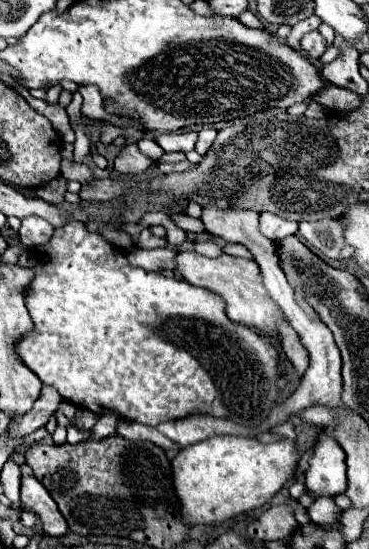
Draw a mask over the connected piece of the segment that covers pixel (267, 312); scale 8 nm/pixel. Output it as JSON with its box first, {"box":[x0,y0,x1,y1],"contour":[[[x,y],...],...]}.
{"box":[175,252,283,338],"contour":[[[177,252],[175,274],[179,274],[185,282],[189,282],[193,286],[201,286],[201,288],[207,288],[207,290],[219,294],[227,302],[227,316],[231,320],[247,324],[253,330],[257,330],[259,334],[279,338],[277,318],[283,316],[283,312],[279,312],[279,306],[275,306],[275,302],[271,302],[271,298],[267,298],[267,290],[263,290],[263,284],[259,278],[259,268],[255,266],[253,260],[235,258],[235,256],[227,256],[227,254],[221,254],[217,258],[207,258],[207,256],[195,254],[195,252]]]}

